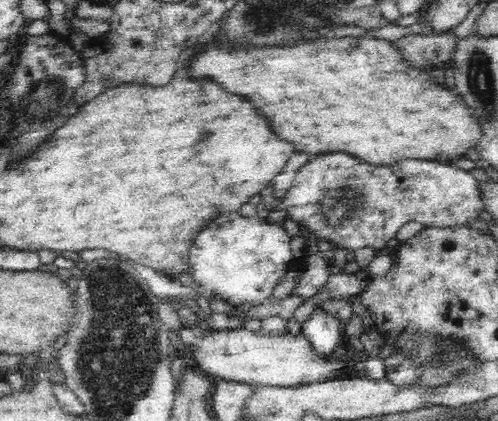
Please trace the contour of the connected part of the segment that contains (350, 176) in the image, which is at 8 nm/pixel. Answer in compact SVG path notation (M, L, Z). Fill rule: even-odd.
M326 154L326 156L318 156L314 160L310 160L306 163L306 166L295 174L293 178L293 185L288 189L285 197L283 198L283 205L281 210L284 210L288 216L298 223L303 223L310 232L314 233L318 239L331 240L334 248L346 248L350 251L355 251L360 246L373 246L377 250L386 247L386 243L391 238L398 237L397 232L401 229L402 225L405 225L410 221L418 221L425 227L452 227L460 224L468 224L471 219L476 219L479 213L482 211L482 203L480 203L480 195L478 195L478 180L474 179L472 175L463 169L459 169L454 164L440 164L440 162L430 162L430 160L410 160L410 158L404 158L404 160L398 160L396 164L374 164L370 162L364 162L358 160L358 158L352 158L348 154Z

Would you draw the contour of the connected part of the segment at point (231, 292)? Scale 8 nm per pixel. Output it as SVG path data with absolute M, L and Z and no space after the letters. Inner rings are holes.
M226 212L212 218L198 232L185 268L203 288L205 297L218 297L234 307L241 304L260 306L272 298L274 288L292 270L294 254L290 240L282 224L270 224L258 216Z

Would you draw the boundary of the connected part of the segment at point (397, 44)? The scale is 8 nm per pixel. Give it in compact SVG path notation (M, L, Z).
M448 32L439 35L408 34L391 42L400 59L408 65L429 74L434 68L453 71L453 58L460 38Z

